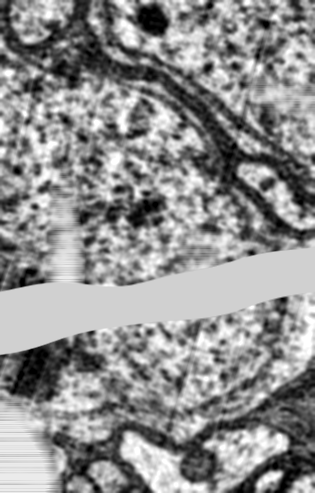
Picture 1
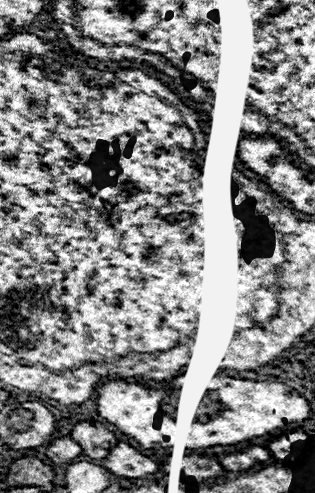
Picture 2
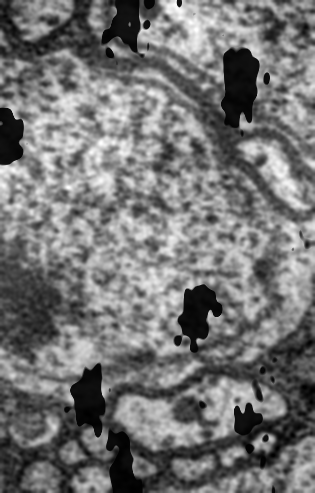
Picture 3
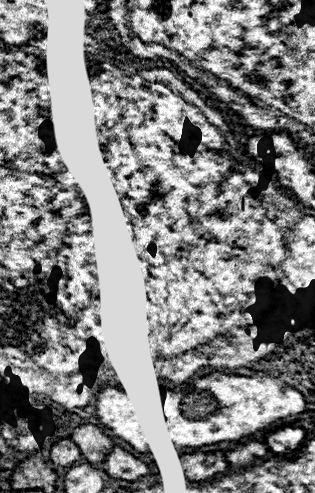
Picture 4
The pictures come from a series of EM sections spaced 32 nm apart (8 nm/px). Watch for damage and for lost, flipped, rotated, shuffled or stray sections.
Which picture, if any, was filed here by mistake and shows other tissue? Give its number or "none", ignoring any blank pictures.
none

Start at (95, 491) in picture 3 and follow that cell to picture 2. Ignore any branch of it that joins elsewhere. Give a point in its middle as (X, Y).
(84, 481)

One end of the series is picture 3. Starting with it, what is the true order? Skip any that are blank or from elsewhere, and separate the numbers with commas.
3, 1, 4, 2

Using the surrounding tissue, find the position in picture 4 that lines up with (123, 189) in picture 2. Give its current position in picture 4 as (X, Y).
(150, 190)

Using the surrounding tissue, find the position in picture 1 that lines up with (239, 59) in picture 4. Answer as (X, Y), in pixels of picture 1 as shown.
(229, 79)

